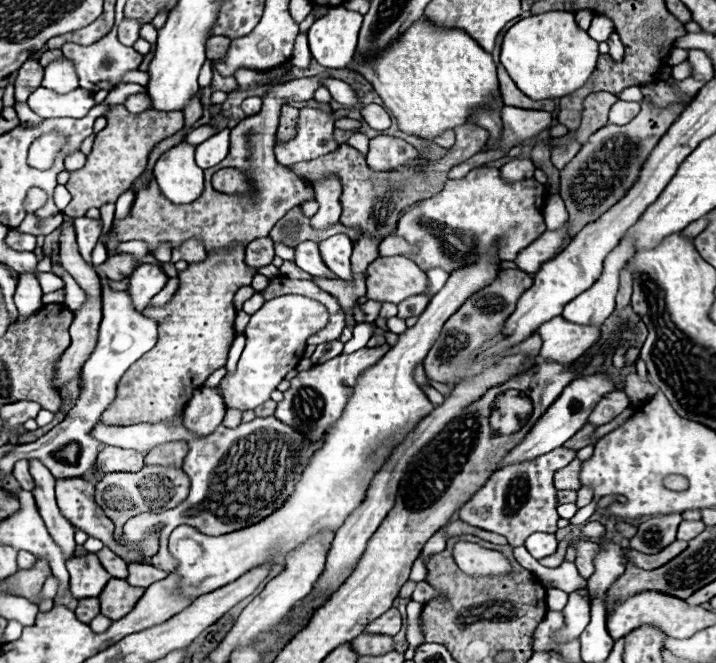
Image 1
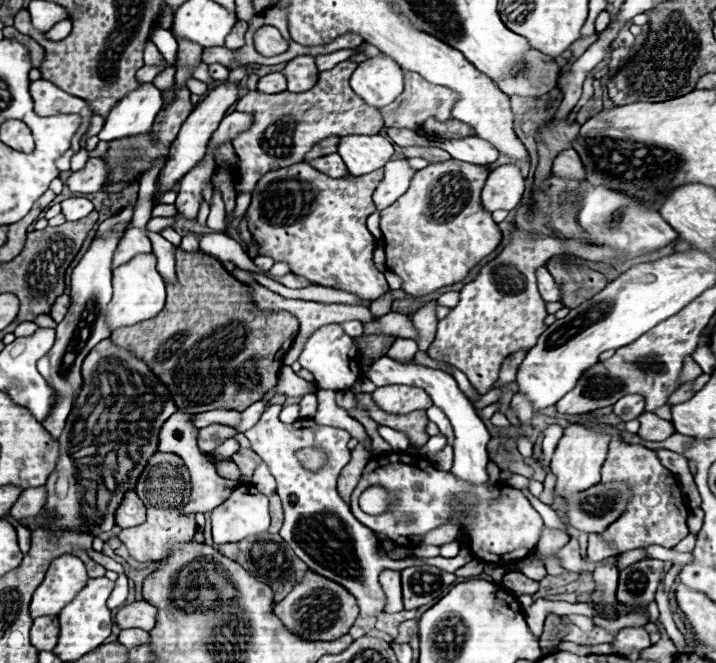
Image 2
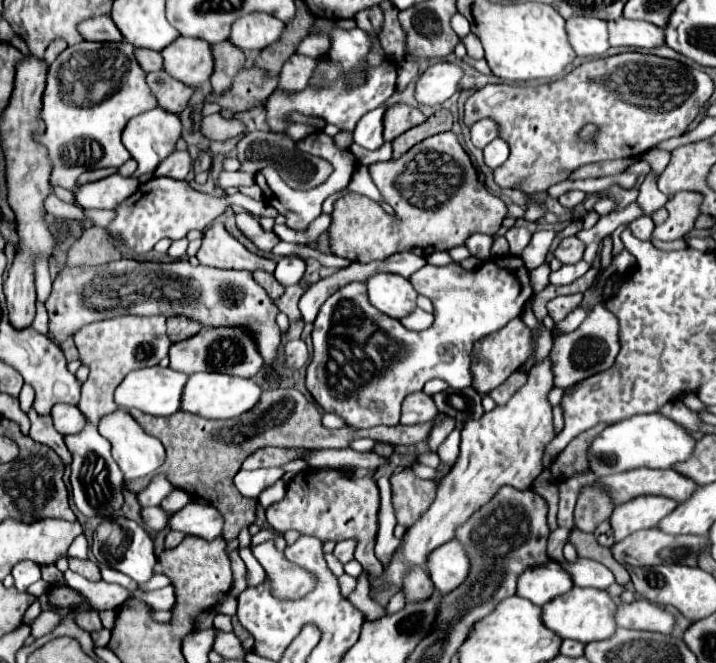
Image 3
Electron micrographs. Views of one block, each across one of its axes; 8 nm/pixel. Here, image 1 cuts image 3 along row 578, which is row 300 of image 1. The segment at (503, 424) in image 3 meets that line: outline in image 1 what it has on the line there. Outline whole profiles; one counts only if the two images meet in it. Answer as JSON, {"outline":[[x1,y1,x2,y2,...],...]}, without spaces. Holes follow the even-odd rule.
{"outline":[[390,256,376,258,368,266,366,284,368,300,400,304,410,296,424,294,428,280,426,274,412,260,404,256]]}

